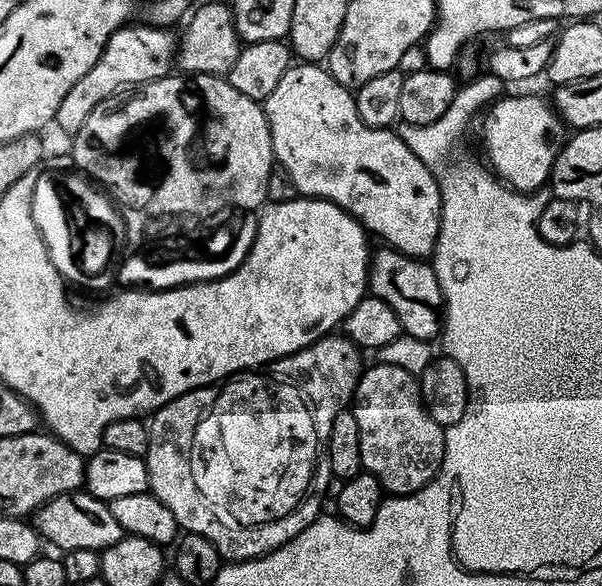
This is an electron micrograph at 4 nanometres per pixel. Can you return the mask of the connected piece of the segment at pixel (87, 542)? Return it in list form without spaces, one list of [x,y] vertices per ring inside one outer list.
[[[88,490],[64,492],[51,498],[37,509],[31,523],[46,545],[54,544],[62,553],[71,550],[95,550],[102,552],[107,546],[115,546],[122,538],[118,520],[111,515],[108,503],[95,498]]]

